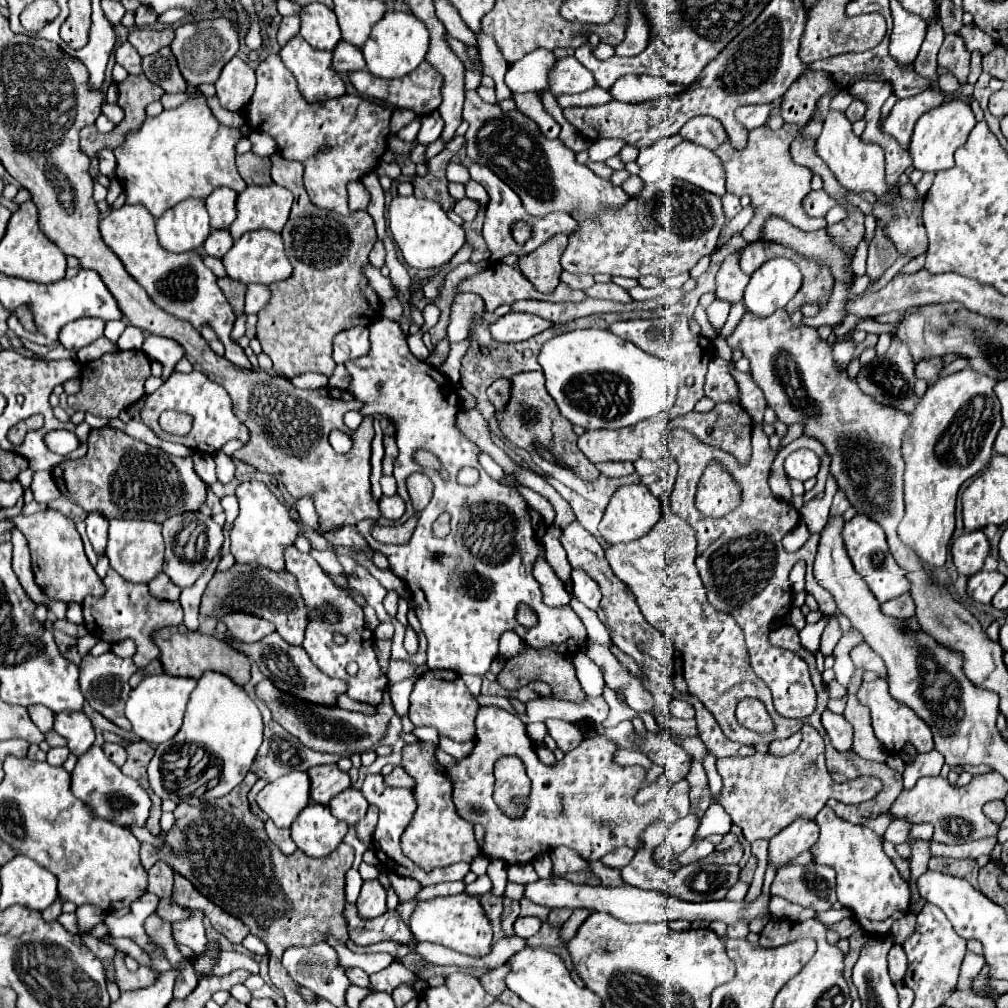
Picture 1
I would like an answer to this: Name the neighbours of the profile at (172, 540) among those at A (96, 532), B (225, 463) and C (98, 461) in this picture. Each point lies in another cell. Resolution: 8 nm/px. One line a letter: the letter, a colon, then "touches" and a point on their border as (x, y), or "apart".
A: apart
B: apart
C: touches (179, 513)

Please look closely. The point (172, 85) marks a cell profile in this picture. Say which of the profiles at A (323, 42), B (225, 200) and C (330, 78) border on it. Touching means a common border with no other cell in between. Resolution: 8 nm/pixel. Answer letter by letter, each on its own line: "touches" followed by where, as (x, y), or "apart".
A: apart
B: apart
C: apart

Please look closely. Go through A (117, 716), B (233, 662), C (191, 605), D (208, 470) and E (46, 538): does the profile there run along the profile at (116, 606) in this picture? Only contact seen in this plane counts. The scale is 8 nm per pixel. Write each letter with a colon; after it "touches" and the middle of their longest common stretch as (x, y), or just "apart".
A: touches (134, 663)
B: touches (159, 629)
C: touches (182, 611)
D: apart
E: touches (96, 596)

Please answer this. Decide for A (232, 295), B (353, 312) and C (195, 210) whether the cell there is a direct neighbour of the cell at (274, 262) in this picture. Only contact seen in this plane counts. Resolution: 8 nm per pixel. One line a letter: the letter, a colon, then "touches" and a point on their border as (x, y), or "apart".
A: touches (237, 280)
B: touches (287, 258)
C: apart

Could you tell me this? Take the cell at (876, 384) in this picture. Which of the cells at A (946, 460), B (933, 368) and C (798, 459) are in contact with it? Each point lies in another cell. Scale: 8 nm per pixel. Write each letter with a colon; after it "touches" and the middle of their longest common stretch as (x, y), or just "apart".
A: touches (915, 406)
B: touches (914, 371)
C: apart

